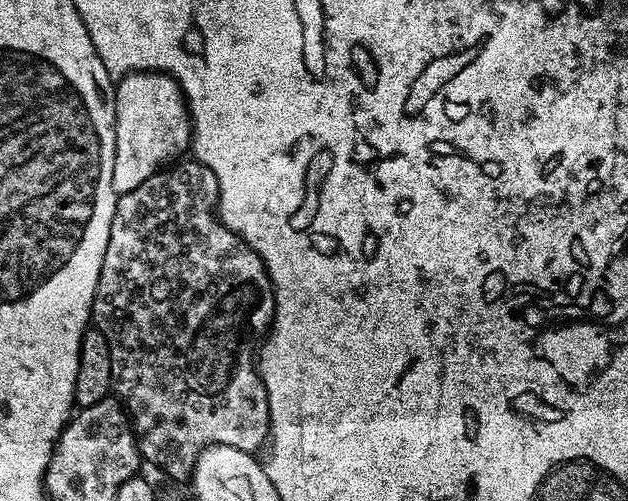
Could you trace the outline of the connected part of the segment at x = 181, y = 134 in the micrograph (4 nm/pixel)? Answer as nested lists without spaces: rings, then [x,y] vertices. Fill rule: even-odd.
[[[131,72],[116,81],[115,91],[115,170],[111,170],[111,186],[115,186],[117,195],[122,196],[135,190],[135,186],[143,186],[143,182],[162,171],[163,166],[184,157],[190,151],[193,121],[189,118],[189,105],[185,102],[180,86],[164,72]]]

